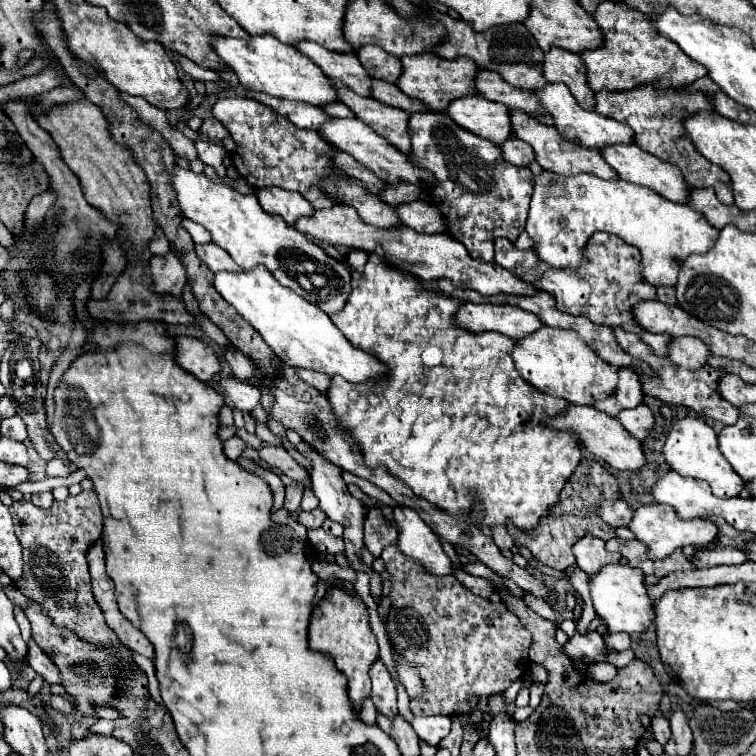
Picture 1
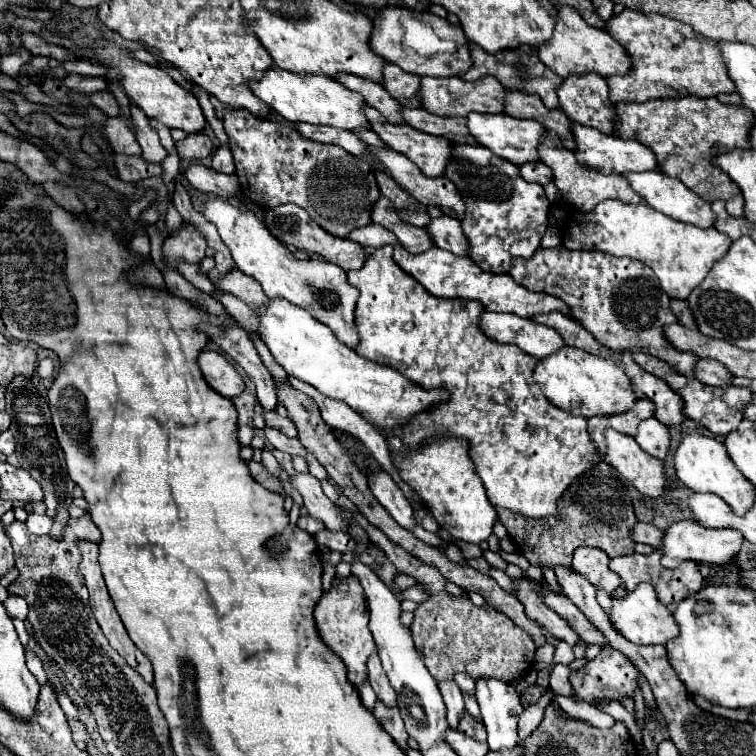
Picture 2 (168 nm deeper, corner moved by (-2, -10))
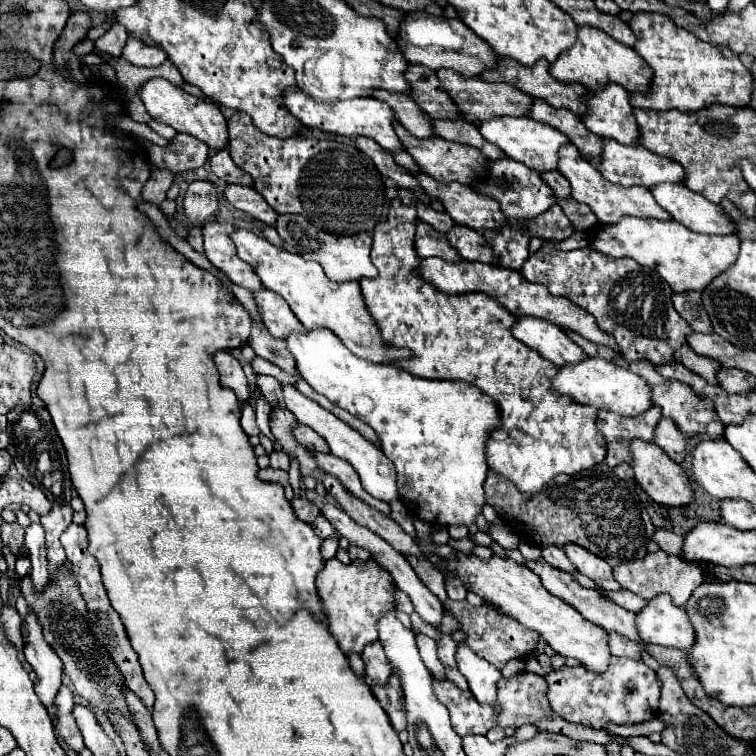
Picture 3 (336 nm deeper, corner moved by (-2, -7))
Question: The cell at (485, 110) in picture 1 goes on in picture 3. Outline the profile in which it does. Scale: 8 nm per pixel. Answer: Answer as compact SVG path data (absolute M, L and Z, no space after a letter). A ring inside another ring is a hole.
M511 116L491 118L491 120L481 122L479 130L481 130L481 134L487 142L497 144L509 158L513 158L517 162L523 162L525 166L529 166L537 172L557 170L559 148L569 142L569 138L563 132L559 132L557 128L553 128L549 124L543 124L543 122L537 122L529 116L523 116L523 118L511 118Z

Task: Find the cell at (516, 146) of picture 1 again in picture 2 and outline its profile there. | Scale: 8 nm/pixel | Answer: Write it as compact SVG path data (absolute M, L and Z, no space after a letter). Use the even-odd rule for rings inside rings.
M523 163L519 167L519 175L529 181L529 183L539 183L539 185L547 185L553 177L551 169L545 163Z

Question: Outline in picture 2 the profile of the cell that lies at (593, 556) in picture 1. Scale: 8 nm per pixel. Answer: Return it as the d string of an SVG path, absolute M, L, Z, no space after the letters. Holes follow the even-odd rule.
M581 547L573 553L573 571L589 579L589 583L593 583L597 589L613 593L621 585L621 579L607 567L607 563L609 557L601 549Z

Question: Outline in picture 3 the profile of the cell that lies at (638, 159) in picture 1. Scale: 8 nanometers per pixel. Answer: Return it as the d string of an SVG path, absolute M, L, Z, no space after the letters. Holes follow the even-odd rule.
M659 184L651 188L651 194L661 208L693 232L711 236L733 234L733 220L721 212L721 206L691 192L683 184Z

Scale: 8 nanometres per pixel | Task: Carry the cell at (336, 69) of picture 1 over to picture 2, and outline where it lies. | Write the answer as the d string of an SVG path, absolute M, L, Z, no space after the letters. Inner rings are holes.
M349 73L335 75L333 79L339 81L341 85L345 85L347 89L361 93L365 103L375 107L381 115L385 115L385 119L389 119L389 123L403 123L401 105L379 83L373 83L369 79L361 79L361 77L349 75Z

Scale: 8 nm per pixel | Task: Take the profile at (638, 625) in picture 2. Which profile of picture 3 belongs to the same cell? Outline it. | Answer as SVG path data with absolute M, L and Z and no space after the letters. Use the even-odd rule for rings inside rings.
M661 594L661 596L649 600L647 608L643 608L637 614L637 630L643 638L643 642L649 642L649 644L659 644L659 646L677 648L677 650L689 650L695 644L695 632L693 632L693 624L689 620L687 612L683 608L677 608L669 594Z

